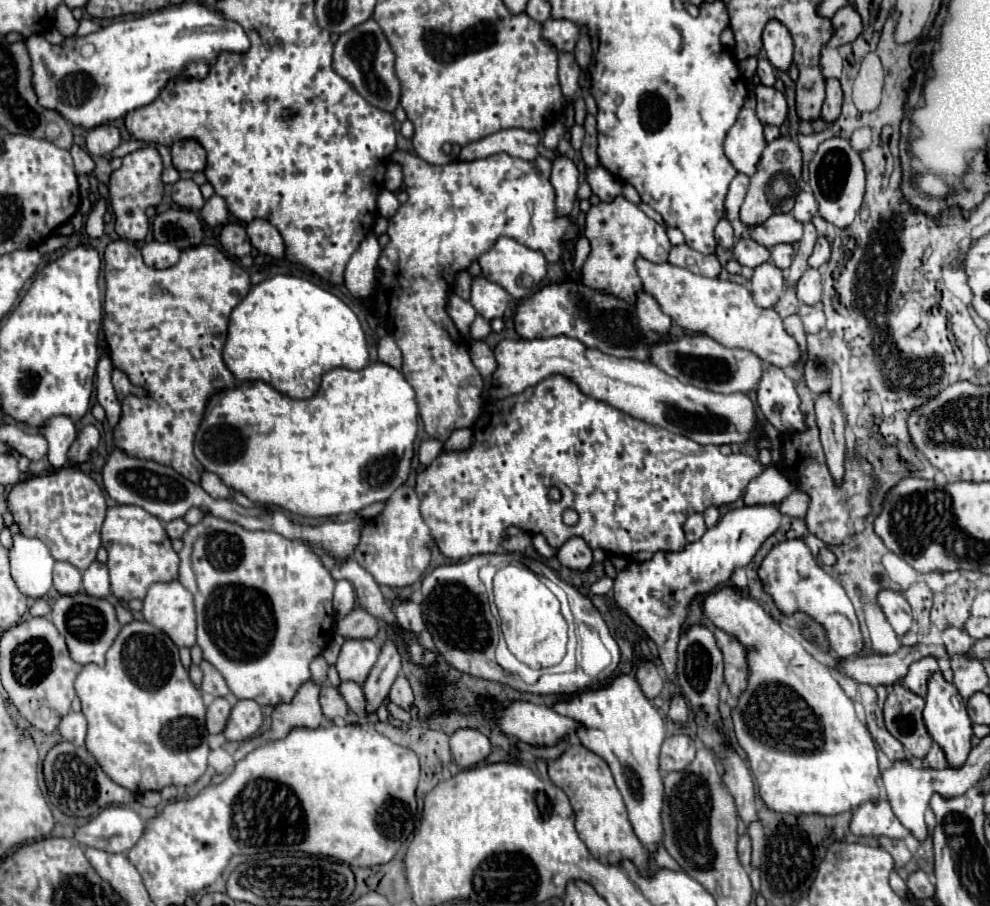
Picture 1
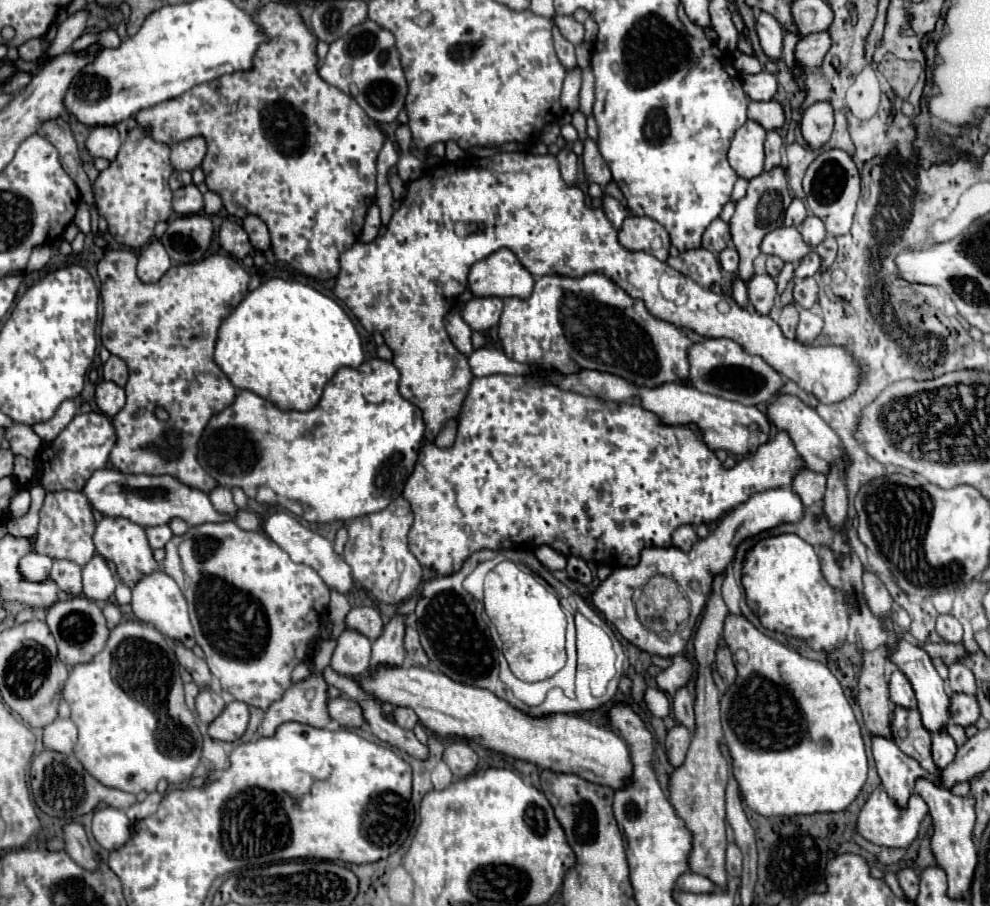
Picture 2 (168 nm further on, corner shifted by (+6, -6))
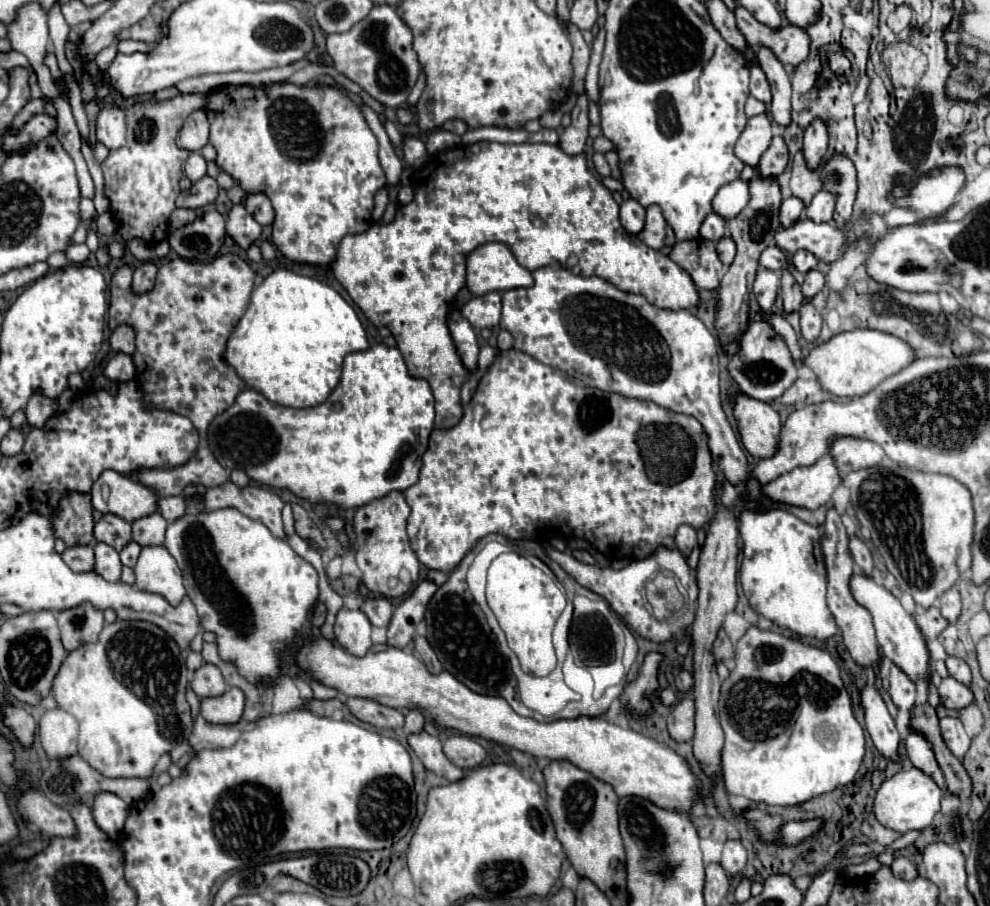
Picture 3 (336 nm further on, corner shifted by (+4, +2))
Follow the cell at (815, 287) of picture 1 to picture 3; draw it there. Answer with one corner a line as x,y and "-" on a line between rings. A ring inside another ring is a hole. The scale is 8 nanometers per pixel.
812,270
806,274
804,278
804,284
802,284
802,294
806,298
814,298
822,288
824,288
826,280
824,280
824,274
820,270

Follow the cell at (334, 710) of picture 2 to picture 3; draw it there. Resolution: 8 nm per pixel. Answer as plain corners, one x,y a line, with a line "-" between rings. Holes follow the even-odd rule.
342,696
342,702
358,720
372,724
380,730
396,730
404,726
404,714
396,708
382,706
368,698
344,698

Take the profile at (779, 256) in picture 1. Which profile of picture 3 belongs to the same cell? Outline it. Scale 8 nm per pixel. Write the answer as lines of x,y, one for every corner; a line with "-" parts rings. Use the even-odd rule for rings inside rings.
776,246
766,248
766,250
762,252
762,256
760,256
760,266
768,268
768,270
780,270
784,264
786,264
786,256
784,256
784,252
782,252
780,248
776,248

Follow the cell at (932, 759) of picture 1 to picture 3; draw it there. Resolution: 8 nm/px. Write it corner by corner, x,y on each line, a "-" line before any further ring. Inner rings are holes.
942,718
940,720
940,730
942,730
944,742
950,748
950,752
956,758
962,760
964,754
966,754
966,750
970,748
970,736
966,734
962,722
958,718

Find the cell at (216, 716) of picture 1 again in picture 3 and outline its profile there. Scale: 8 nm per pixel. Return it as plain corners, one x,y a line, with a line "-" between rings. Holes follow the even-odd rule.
202,664
202,666
194,672
194,678
192,678
190,686
192,686
192,690
194,690
200,698
220,696
220,694
226,690
222,672
220,672
220,668
214,666
214,664

